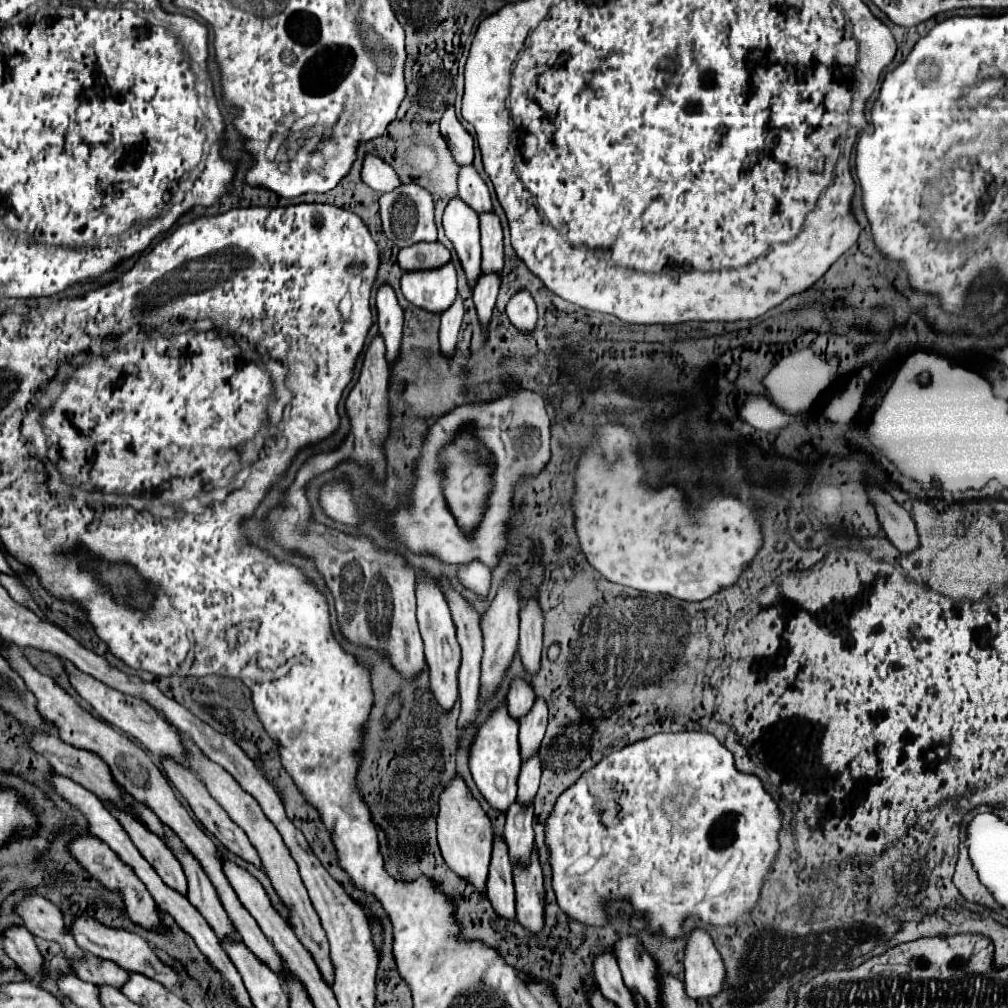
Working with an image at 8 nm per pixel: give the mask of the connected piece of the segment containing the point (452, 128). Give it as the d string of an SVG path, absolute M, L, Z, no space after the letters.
M448 107L440 119L440 131L442 137L446 139L454 161L464 167L464 165L472 165L474 161L474 141L472 135L460 125L460 121L456 119L454 107Z

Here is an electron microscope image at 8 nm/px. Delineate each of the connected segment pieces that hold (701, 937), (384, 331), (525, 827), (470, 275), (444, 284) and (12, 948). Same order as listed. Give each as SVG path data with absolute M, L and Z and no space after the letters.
M694 929L690 933L684 951L684 967L684 987L692 999L712 997L720 991L724 981L724 965L708 931Z
M388 285L380 287L376 297L376 309L378 309L380 337L384 339L386 345L386 359L388 365L392 367L400 357L400 341L402 341L402 325L404 325L402 307L398 305L392 287Z
M518 801L508 807L506 815L506 827L504 827L504 839L510 847L512 863L526 863L528 855L534 847L534 805L520 805Z
M452 199L444 211L444 233L452 241L462 269L466 273L468 287L474 289L480 271L480 227L478 215L462 203L462 199Z
M448 263L440 271L408 271L402 277L402 293L412 305L442 315L456 299L456 269Z
M10 927L4 937L4 951L10 959L16 961L16 965L26 973L30 981L40 981L40 971L44 965L42 953L38 951L32 933L26 927Z

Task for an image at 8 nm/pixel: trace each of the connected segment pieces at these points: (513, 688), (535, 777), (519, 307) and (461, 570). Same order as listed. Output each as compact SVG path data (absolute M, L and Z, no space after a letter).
M516 677L510 683L510 693L508 693L508 711L520 719L524 717L524 711L528 711L528 707L532 707L534 703L534 689L532 683L526 681L524 677Z
M532 755L526 761L522 761L522 771L518 777L518 801L520 803L532 803L540 783L540 757Z
M520 291L510 299L510 303L506 307L506 315L508 315L510 323L522 335L534 333L536 323L538 323L538 311L536 311L536 303L528 291Z
M472 561L472 563L466 563L466 565L458 565L458 577L474 593L478 593L478 595L486 595L488 593L490 569L484 563Z

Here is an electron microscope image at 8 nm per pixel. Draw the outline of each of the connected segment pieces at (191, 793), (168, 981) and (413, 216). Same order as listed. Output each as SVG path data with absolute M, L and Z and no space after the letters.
M168 759L168 761L162 761L162 767L164 767L164 771L166 771L166 777L172 781L172 785L182 793L182 797L188 801L188 805L190 805L190 809L194 811L194 815L196 815L196 819L230 851L230 853L234 853L234 855L238 855L238 857L242 857L244 861L248 861L248 863L252 863L254 867L258 867L262 873L266 873L266 869L264 869L264 865L262 865L262 861L260 861L260 857L258 857L258 851L254 849L254 845L250 843L250 839L246 837L246 833L228 817L228 813L216 803L216 799L208 793L208 789L202 785L202 781L190 771L190 769L186 769L186 767L180 767L178 763L174 763L172 759Z
M78 917L72 925L72 935L76 939L76 943L88 951L90 955L96 955L96 957L102 957L102 959L110 959L114 961L116 965L120 965L122 969L130 971L130 973L142 973L142 975L148 975L150 979L162 983L166 989L174 991L174 993L180 993L180 977L178 977L178 971L164 965L156 953L150 949L150 945L138 935L138 933L130 933L130 931L124 931L124 929L112 929L112 927L106 927L90 917Z
M400 185L400 191L384 193L380 197L380 217L386 237L400 249L416 243L434 243L436 241L436 223L434 223L434 205L428 191L416 185Z

